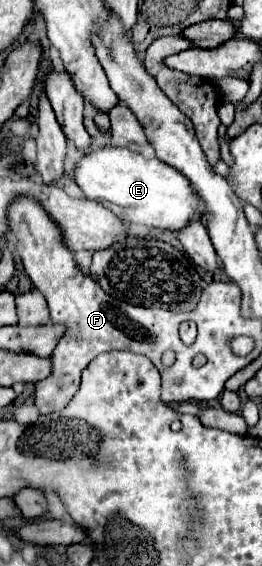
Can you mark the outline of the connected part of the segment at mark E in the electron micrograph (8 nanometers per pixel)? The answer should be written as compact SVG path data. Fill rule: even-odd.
M102 147L86 153L74 167L74 181L84 197L108 207L116 217L160 229L182 229L194 213L204 211L196 191L184 175L158 159L146 159L126 147Z

